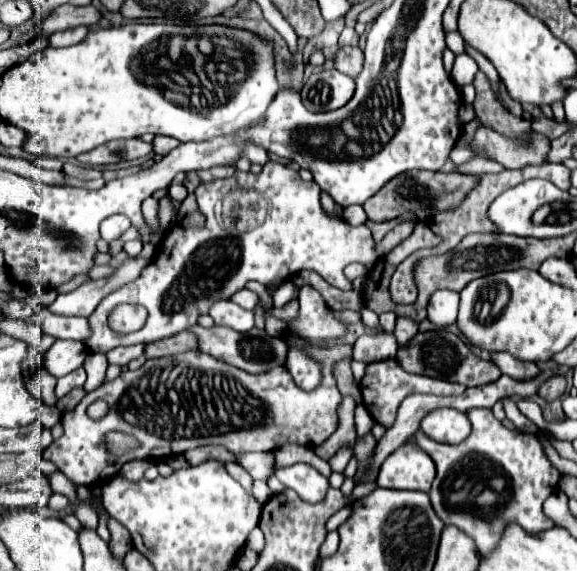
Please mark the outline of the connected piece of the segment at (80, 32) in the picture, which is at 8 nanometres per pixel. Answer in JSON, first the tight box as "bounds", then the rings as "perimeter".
{"bounds":[49,26,89,46],"perimeter":[[[79,26],[79,28],[73,28],[73,30],[67,30],[67,32],[57,32],[57,34],[51,34],[49,36],[49,46],[71,46],[71,44],[77,44],[81,42],[85,36],[87,36],[89,28],[87,26]]]}

